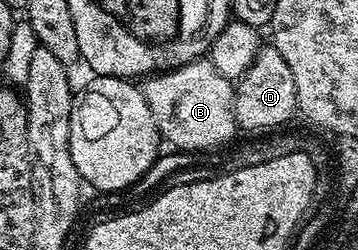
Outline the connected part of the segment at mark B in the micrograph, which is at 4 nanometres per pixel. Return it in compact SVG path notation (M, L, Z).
M209 58L193 60L171 72L151 74L141 81L140 87L144 102L148 102L148 110L152 110L152 118L156 118L158 135L165 143L167 140L171 144L171 149L200 154L209 148L222 148L234 135L239 135L240 129L234 113L235 85L224 78L224 74L216 70L216 66L212 66Z

